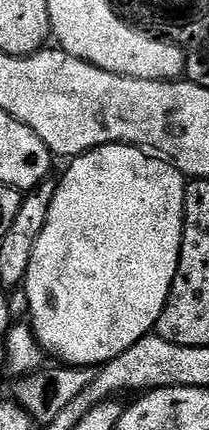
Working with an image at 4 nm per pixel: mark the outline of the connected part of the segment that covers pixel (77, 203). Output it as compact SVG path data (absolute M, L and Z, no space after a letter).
M110 144L89 150L72 159L66 166L69 167L66 168L65 175L59 178L57 191L51 200L51 212L47 212L47 224L43 224L43 232L39 232L35 252L31 256L31 268L27 268L23 291L25 290L25 298L29 301L29 314L34 318L34 322L31 322L33 335L46 355L53 357L54 354L57 357L56 361L66 366L100 368L127 348L131 348L131 344L154 333L159 316L169 299L181 255L187 179L172 162L138 147L120 144Z

